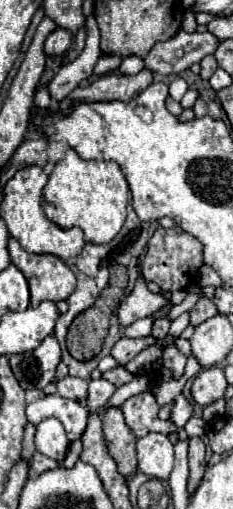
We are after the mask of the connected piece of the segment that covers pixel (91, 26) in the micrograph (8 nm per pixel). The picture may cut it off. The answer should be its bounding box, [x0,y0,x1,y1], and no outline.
[48,16,102,102]

